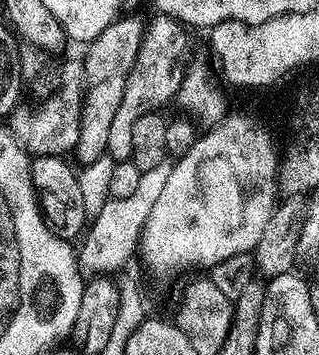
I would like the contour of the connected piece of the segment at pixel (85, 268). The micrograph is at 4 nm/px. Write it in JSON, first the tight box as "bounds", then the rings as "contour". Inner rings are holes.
{"bounds":[77,159,172,277],"contour":[[[165,159],[153,166],[153,170],[145,170],[141,174],[141,182],[137,185],[136,192],[131,197],[111,200],[105,206],[101,206],[99,212],[94,213],[89,227],[81,237],[81,243],[78,245],[80,248],[77,248],[77,265],[84,277],[115,274],[118,268],[123,268],[130,262],[131,251],[134,248],[136,251],[140,245],[143,227],[153,211],[161,189],[165,186],[165,181],[169,178],[171,165],[172,161]]]}

